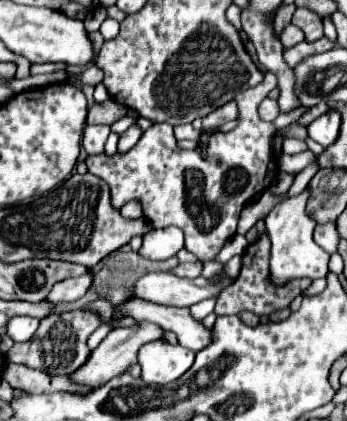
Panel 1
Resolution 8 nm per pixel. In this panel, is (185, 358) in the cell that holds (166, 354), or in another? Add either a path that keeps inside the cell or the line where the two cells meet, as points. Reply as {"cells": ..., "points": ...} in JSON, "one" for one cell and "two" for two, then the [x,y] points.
{"cells":"one","points":[[176,357]]}

